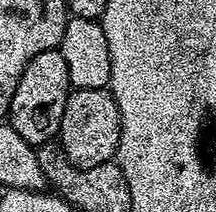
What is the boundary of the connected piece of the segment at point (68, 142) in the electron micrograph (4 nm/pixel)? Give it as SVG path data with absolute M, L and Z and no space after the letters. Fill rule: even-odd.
M73 88L63 110L63 122L59 133L59 143L72 164L80 168L90 168L108 164L116 157L121 133L121 115L112 92L108 88Z

